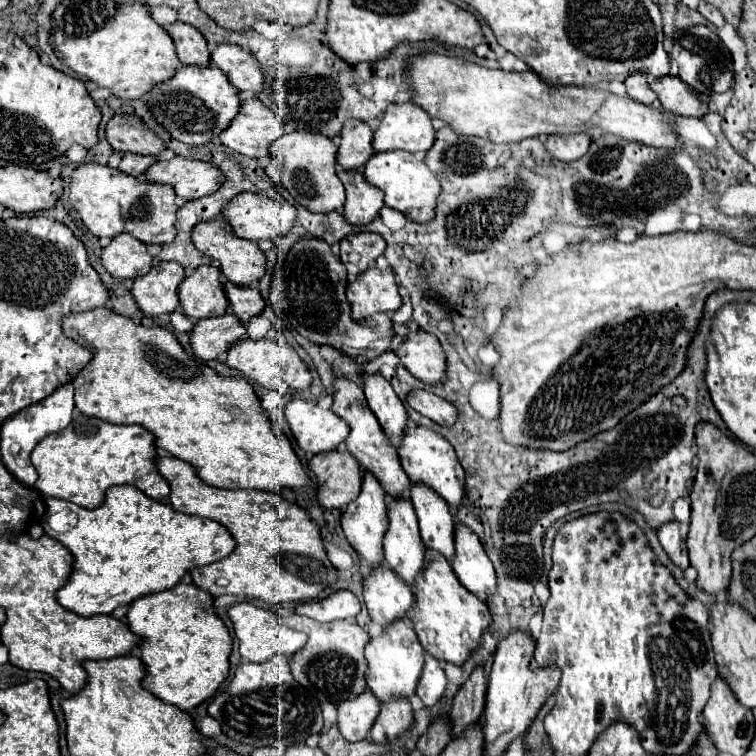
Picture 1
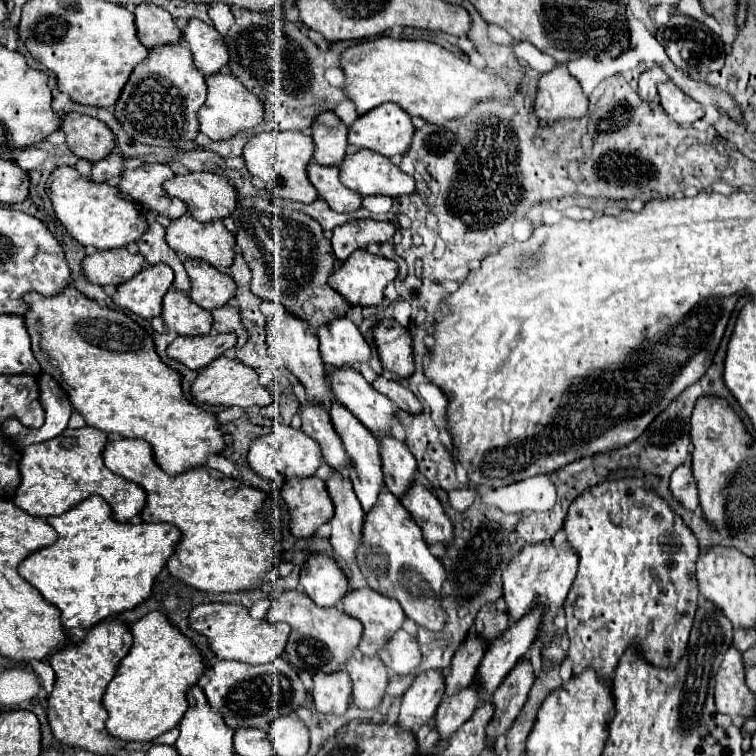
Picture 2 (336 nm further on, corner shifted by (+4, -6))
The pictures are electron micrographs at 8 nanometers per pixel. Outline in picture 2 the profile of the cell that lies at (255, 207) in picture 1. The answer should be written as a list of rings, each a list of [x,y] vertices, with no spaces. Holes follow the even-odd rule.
[[[211,172],[175,174],[163,188],[169,196],[181,198],[187,204],[189,214],[199,222],[229,218],[239,202],[235,186],[225,176]]]

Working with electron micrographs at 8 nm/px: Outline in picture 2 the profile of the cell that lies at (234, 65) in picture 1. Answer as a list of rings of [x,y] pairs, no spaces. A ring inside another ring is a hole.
[[[189,20],[187,28],[183,30],[183,40],[189,44],[193,52],[193,62],[195,66],[205,74],[213,76],[219,72],[225,72],[229,66],[229,52],[227,46],[221,38],[221,34],[201,22],[201,20]]]

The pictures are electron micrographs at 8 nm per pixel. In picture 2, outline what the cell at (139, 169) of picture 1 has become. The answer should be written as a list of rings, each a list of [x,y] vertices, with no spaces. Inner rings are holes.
[[[111,152],[107,158],[93,164],[91,178],[95,182],[107,182],[113,176],[121,176],[123,174],[123,162],[125,162],[125,156],[121,152]]]

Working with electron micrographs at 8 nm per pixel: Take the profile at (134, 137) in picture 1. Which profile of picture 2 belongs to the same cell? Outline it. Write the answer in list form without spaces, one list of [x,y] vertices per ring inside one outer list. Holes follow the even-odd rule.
[[[65,114],[61,130],[67,134],[67,146],[79,158],[97,162],[117,146],[115,134],[105,122],[85,114]]]

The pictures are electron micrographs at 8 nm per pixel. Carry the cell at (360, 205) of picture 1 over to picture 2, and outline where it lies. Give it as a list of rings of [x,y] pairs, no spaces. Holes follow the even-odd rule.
[[[317,162],[309,164],[307,172],[311,184],[317,188],[319,196],[325,198],[325,202],[335,212],[355,212],[361,208],[363,198],[359,194],[353,194],[353,190],[345,188],[339,180],[339,168],[335,166],[321,166]]]

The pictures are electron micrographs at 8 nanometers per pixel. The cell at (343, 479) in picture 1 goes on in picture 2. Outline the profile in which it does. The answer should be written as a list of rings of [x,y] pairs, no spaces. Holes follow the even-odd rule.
[[[317,476],[291,478],[281,488],[281,496],[291,512],[291,534],[305,538],[333,518],[333,500],[327,486]]]

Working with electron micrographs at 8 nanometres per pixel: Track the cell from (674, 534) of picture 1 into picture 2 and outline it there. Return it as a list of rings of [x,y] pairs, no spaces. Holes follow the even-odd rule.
[[[679,466],[673,474],[671,474],[671,484],[669,484],[671,494],[681,502],[681,506],[689,512],[695,512],[695,508],[699,506],[699,498],[697,498],[697,486],[693,482],[693,474],[689,466]]]

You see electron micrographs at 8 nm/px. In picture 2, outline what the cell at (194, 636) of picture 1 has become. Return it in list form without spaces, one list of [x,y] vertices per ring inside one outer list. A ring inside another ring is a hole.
[[[153,610],[131,624],[133,646],[121,660],[115,678],[109,682],[103,696],[103,706],[109,712],[107,732],[121,740],[155,740],[179,724],[187,710],[187,692],[195,686],[205,670],[203,654],[191,638],[181,634],[171,620]]]

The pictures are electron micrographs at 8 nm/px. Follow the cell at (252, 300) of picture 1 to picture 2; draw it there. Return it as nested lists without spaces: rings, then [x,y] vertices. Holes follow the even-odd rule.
[[[185,260],[185,268],[191,278],[191,300],[201,308],[223,308],[231,298],[235,298],[237,284],[231,276],[201,260]]]

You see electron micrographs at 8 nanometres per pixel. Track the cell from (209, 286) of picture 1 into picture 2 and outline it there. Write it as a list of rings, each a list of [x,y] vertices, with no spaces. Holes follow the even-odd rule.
[[[169,288],[163,296],[163,322],[167,330],[195,336],[195,334],[209,334],[213,326],[213,316],[209,310],[197,306],[191,296],[183,290]]]

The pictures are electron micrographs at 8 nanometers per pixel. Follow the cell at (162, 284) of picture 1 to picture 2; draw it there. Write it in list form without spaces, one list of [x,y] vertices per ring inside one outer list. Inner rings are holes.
[[[155,264],[147,270],[141,270],[129,282],[123,282],[117,288],[113,302],[141,318],[155,318],[161,314],[161,300],[171,284],[173,270],[165,264]]]

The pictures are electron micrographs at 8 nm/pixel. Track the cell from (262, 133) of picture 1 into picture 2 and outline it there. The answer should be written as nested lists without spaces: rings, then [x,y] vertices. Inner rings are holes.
[[[213,74],[205,78],[207,84],[207,102],[199,110],[201,116],[201,132],[209,136],[211,140],[231,140],[243,130],[251,130],[253,126],[259,126],[265,120],[265,108],[259,102],[257,96],[253,96],[233,74]]]

